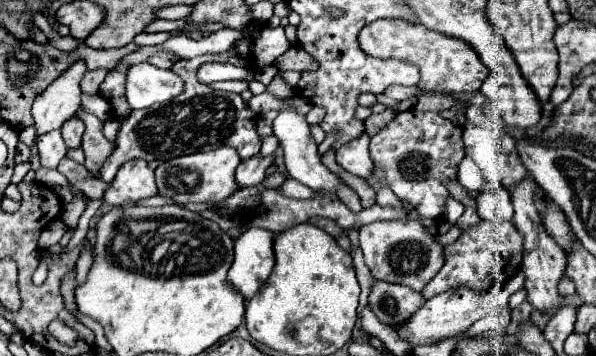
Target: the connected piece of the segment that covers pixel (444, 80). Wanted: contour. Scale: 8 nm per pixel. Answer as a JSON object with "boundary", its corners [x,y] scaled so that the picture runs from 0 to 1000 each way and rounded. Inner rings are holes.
{"boundary":[[[638,53],[611,70],[601,93],[604,138],[624,160],[664,160],[685,177],[701,183],[705,194],[705,250],[725,256],[755,256],[755,261],[795,261],[805,256],[805,239],[819,216],[819,188],[802,171],[799,143],[762,104],[738,104],[711,81],[711,70],[685,70],[671,53]]]}

